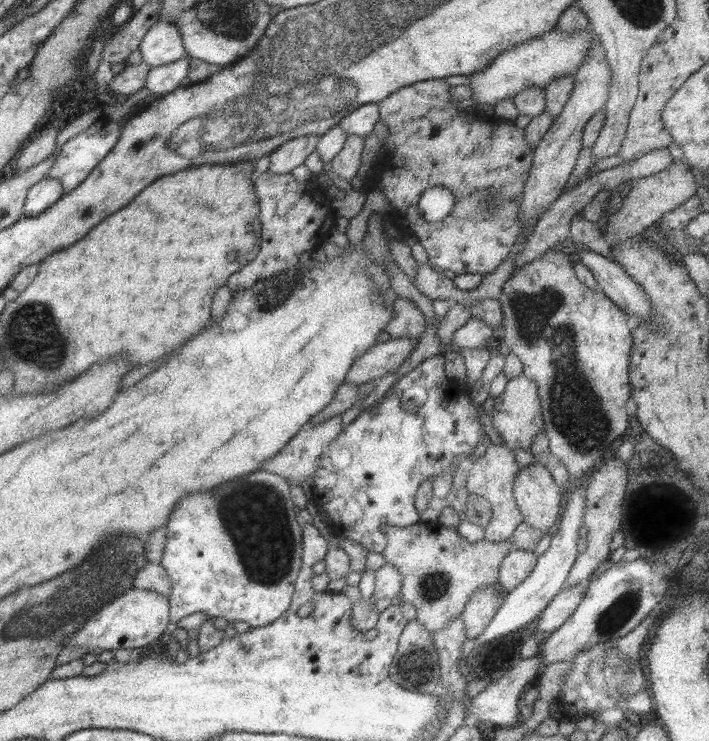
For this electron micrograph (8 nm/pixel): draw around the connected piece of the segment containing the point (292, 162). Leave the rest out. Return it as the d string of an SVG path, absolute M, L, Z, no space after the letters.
M303 135L280 144L271 154L268 154L270 160L268 171L273 174L290 173L315 150L318 137L317 135Z

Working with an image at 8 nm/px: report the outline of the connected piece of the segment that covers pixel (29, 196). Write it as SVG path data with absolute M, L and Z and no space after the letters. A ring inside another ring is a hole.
M43 178L29 187L25 195L22 216L36 217L49 206L52 206L62 195L62 186L57 179Z

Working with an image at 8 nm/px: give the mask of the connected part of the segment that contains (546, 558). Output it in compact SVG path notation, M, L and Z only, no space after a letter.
M577 486L571 488L569 492L565 491L562 495L565 496L564 509L556 533L552 535L549 548L535 559L531 572L515 588L504 593L505 597L495 616L491 622L486 624L485 630L474 638L475 646L503 637L531 622L533 618L541 614L547 603L565 586L570 570L573 569L573 564L578 556L577 541L580 537L577 532L579 532L579 526L584 517L584 495Z

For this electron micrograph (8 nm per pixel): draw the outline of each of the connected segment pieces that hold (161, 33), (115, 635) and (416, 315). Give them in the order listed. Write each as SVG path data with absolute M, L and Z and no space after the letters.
M159 18L143 35L138 50L142 62L149 68L163 66L185 57L177 24Z
M129 588L127 592L107 600L95 609L69 638L64 638L62 648L70 644L87 647L89 652L117 650L118 648L138 648L155 642L168 623L168 600L152 590Z
M394 296L391 307L391 318L384 328L390 338L419 338L426 328L426 322L415 304L408 298Z

